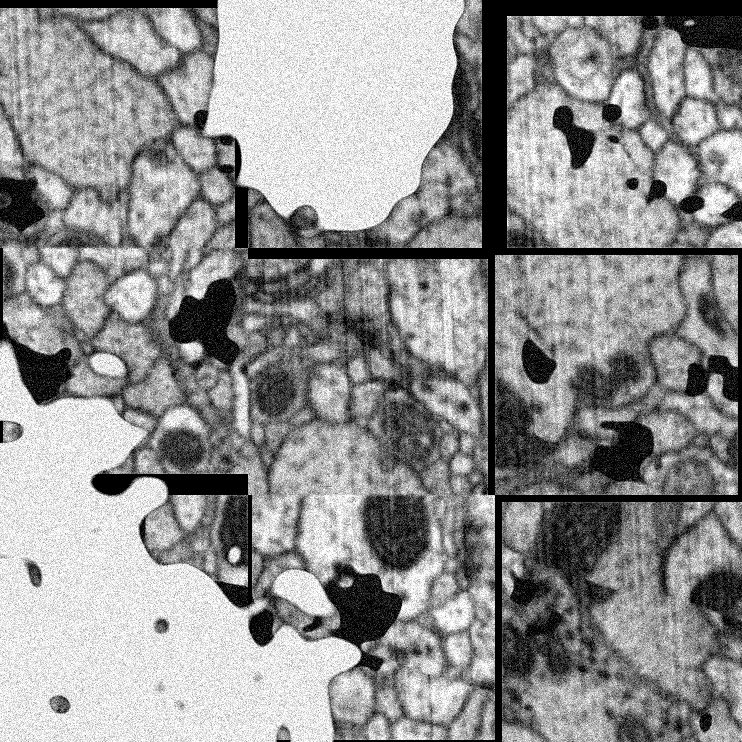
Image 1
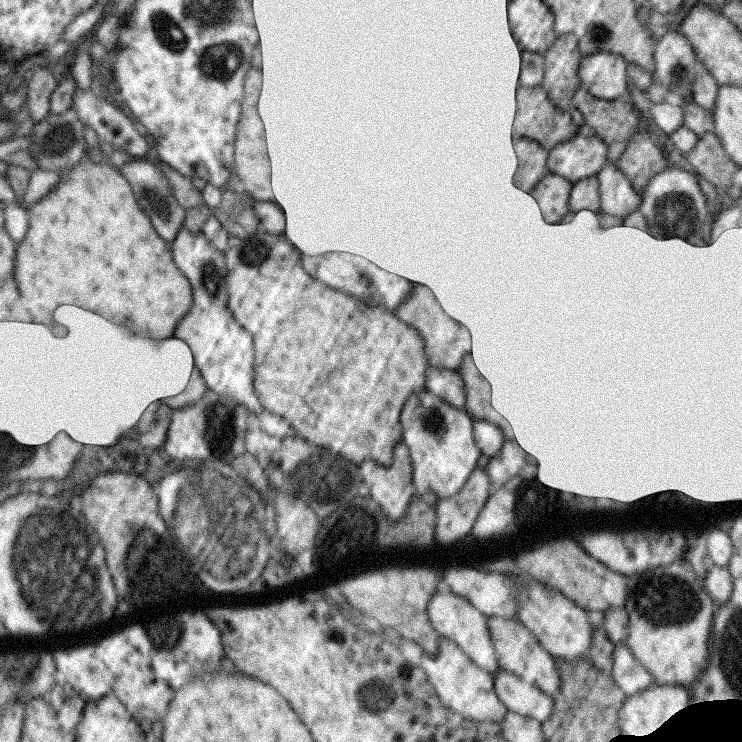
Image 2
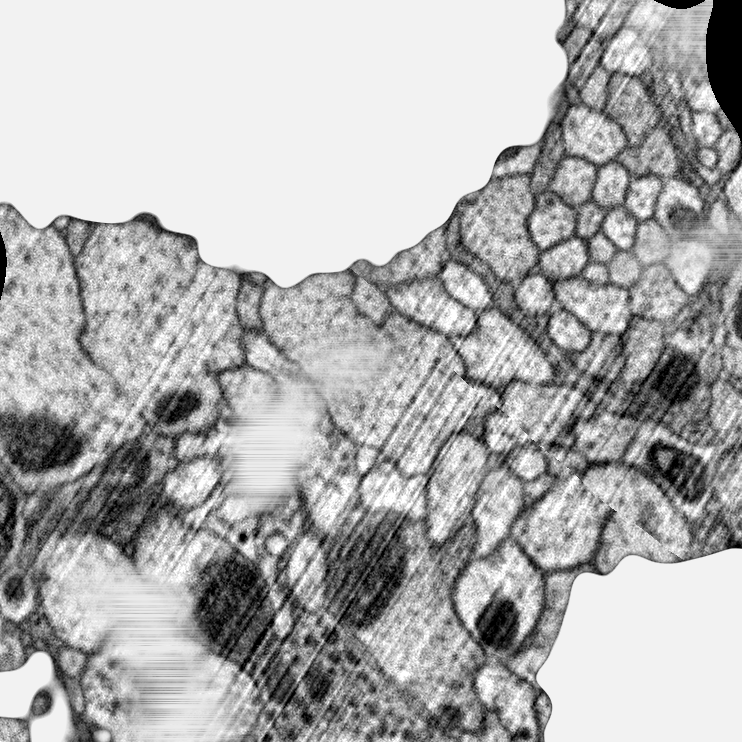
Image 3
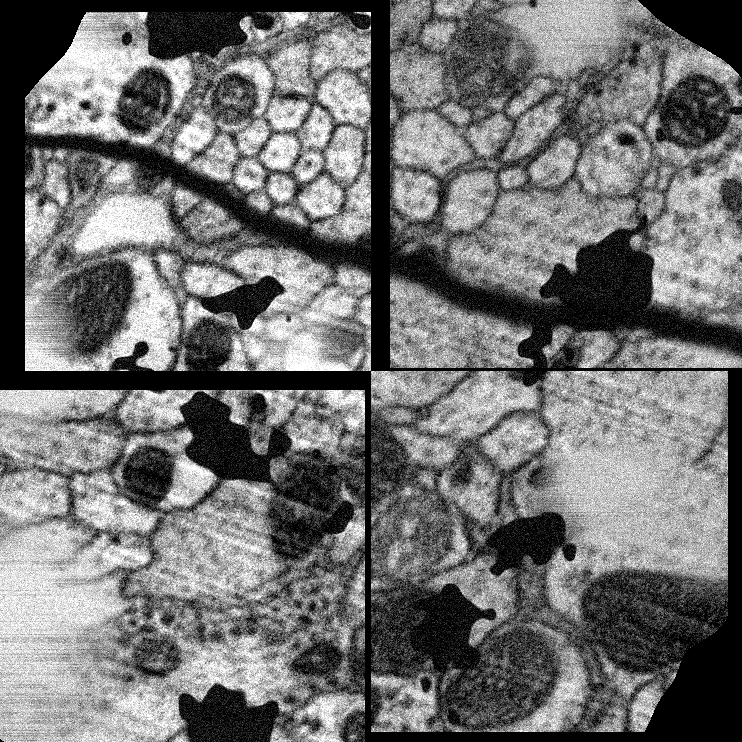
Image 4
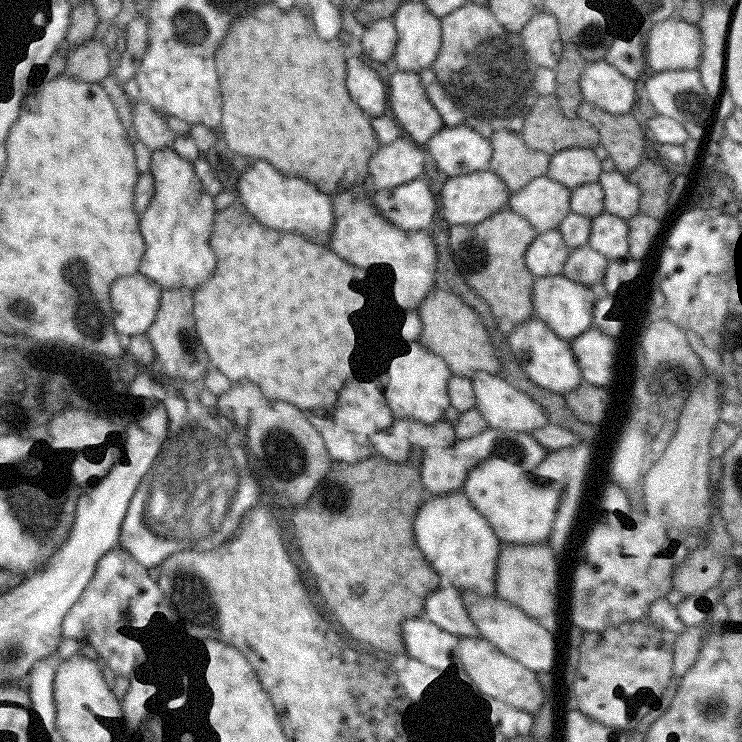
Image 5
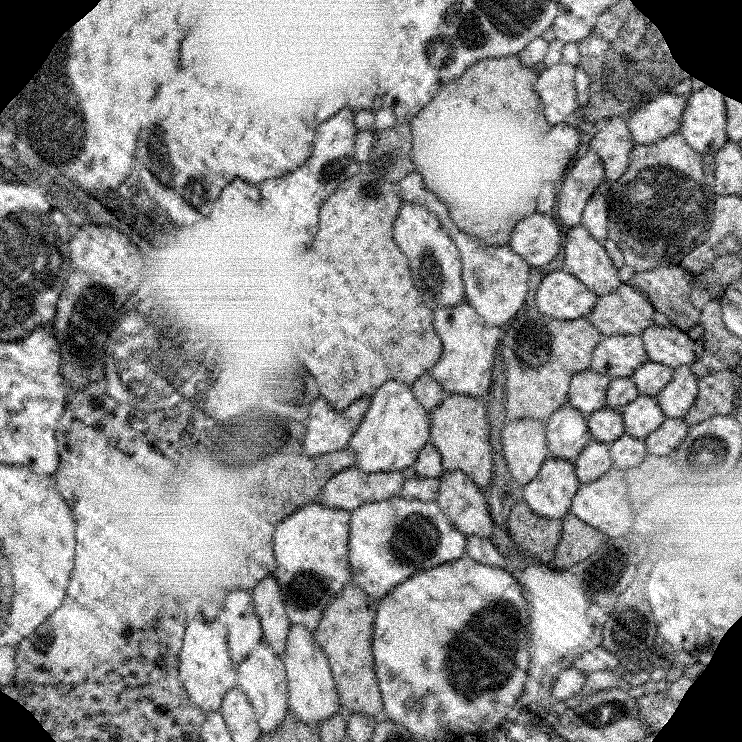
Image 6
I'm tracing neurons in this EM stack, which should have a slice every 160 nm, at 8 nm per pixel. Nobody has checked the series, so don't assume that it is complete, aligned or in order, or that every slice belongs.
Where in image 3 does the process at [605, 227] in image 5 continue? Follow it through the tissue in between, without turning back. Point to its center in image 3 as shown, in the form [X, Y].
[620, 226]

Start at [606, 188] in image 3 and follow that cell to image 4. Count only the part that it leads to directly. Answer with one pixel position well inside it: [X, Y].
[315, 132]

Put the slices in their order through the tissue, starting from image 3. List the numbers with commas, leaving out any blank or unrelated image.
3, 1, 4, 2, 6, 5

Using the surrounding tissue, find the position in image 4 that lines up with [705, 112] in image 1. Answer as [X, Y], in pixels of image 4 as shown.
[485, 121]

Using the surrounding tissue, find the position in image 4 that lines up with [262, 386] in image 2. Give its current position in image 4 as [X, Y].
[458, 395]

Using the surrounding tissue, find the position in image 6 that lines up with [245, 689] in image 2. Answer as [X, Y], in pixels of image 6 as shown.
[52, 524]

